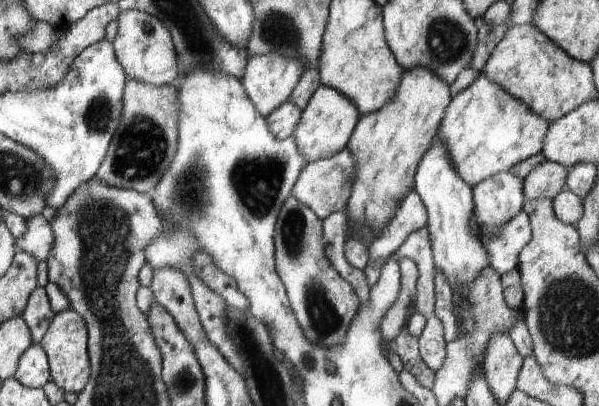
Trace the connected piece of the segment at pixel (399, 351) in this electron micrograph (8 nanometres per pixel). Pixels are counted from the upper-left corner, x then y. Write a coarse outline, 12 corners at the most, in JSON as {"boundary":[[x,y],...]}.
{"boundary":[[407,324],[385,341],[421,387],[433,387],[435,372],[423,363],[418,338]]}

